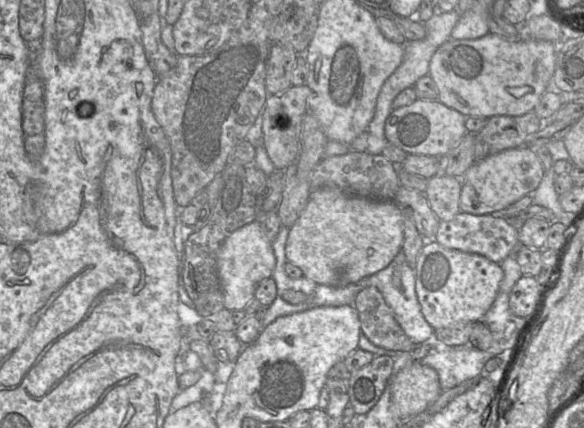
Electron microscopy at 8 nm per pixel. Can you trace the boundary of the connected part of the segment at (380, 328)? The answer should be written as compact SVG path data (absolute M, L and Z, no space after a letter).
M373 286L361 290L355 297L361 333L375 346L390 351L412 352L415 345L397 323L381 292Z

